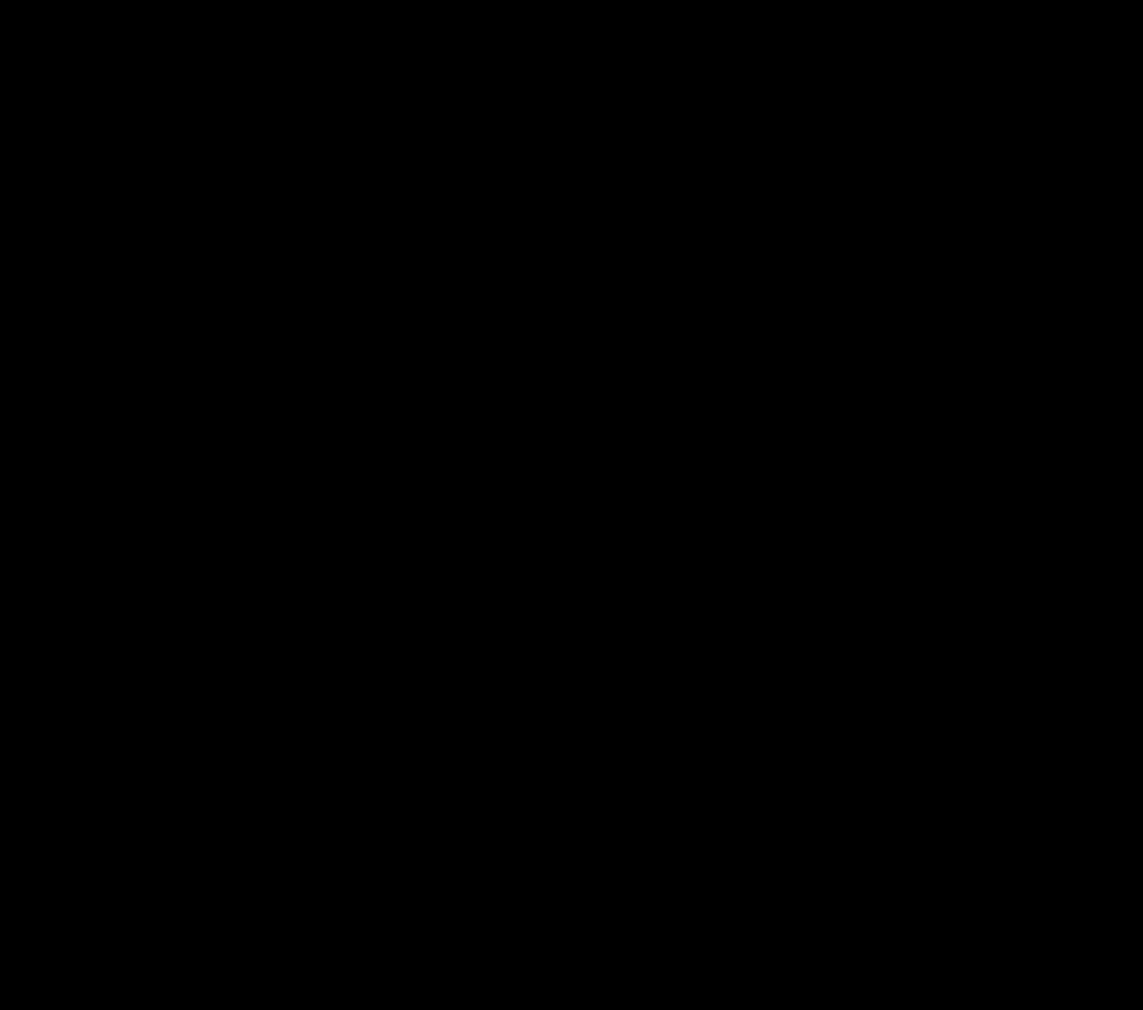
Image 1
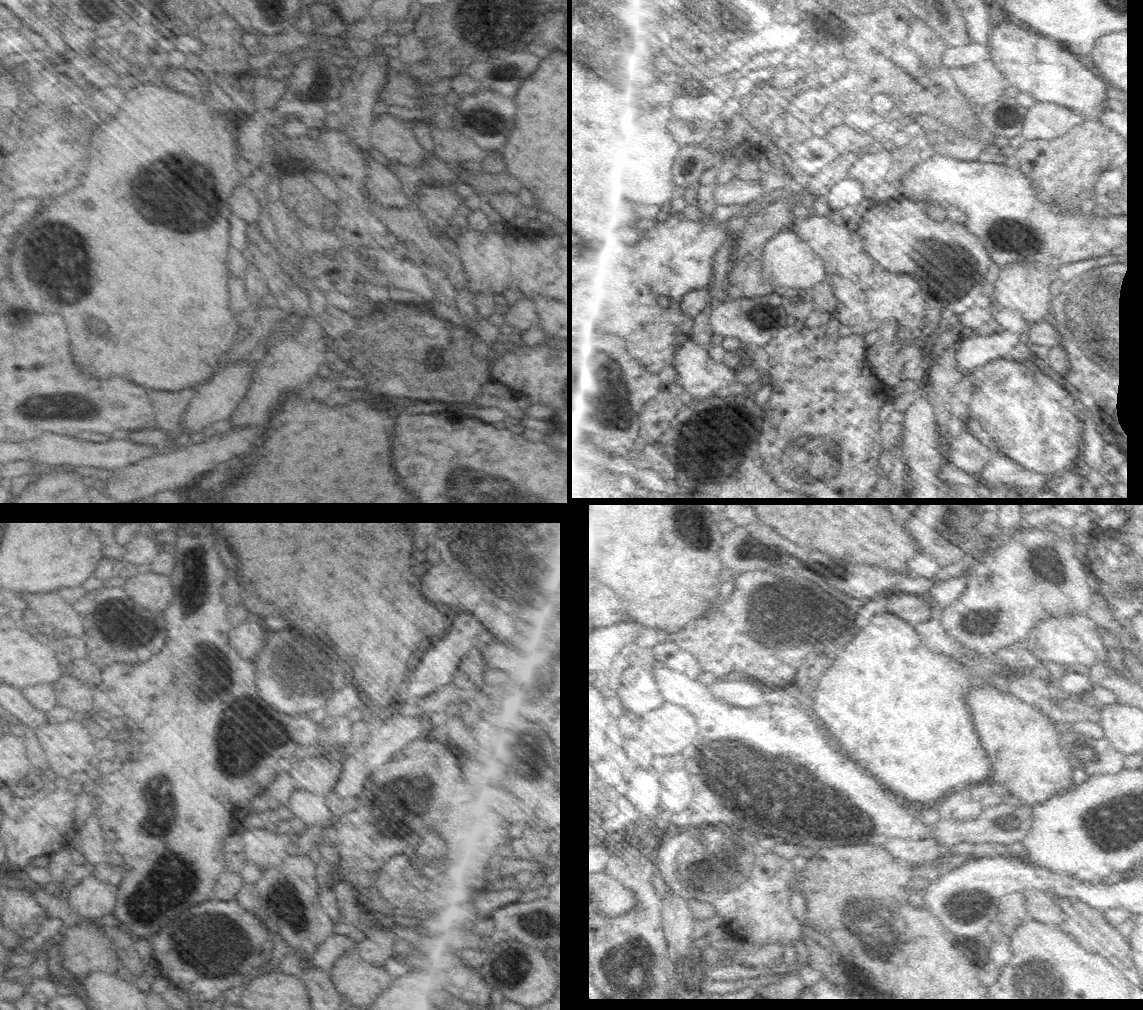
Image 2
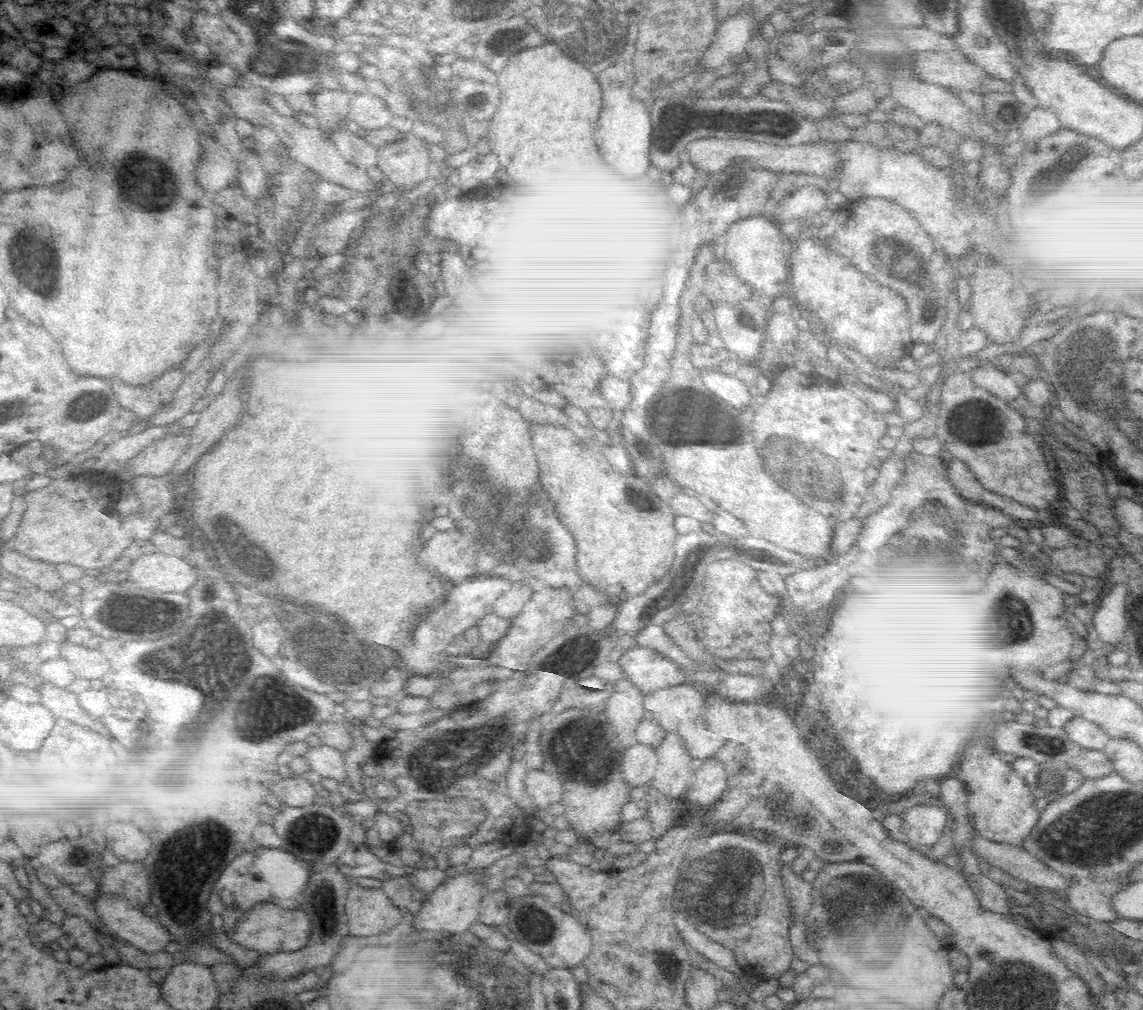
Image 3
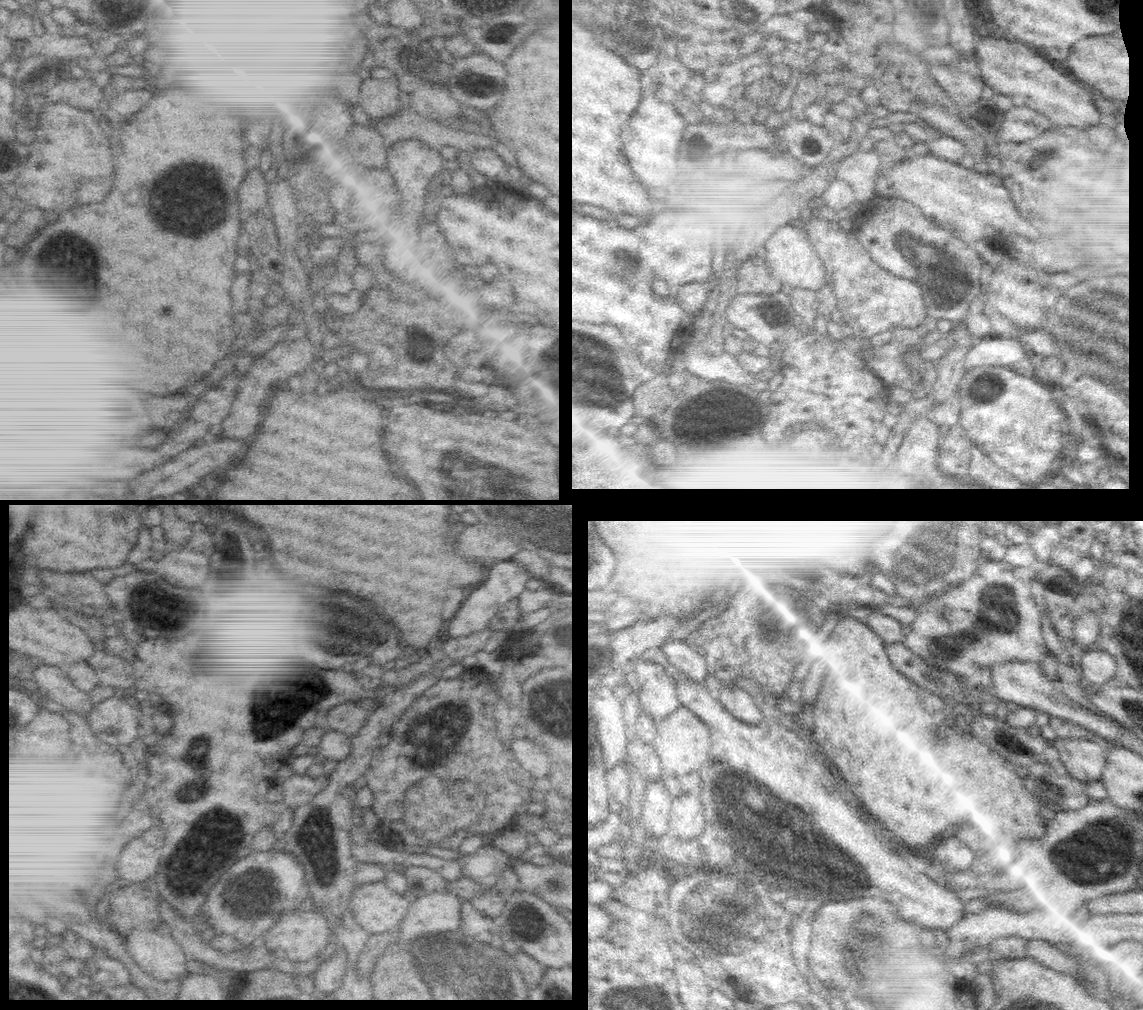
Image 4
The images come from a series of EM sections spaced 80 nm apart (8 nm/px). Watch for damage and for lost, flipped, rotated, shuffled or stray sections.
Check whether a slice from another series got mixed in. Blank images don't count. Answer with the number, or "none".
none

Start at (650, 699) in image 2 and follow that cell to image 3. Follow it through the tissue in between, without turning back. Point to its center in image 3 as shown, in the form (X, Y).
(651, 674)

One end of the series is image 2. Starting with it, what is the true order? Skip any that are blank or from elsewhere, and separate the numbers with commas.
2, 4, 3

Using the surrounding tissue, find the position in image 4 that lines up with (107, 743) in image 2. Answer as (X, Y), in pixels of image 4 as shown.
(146, 718)

